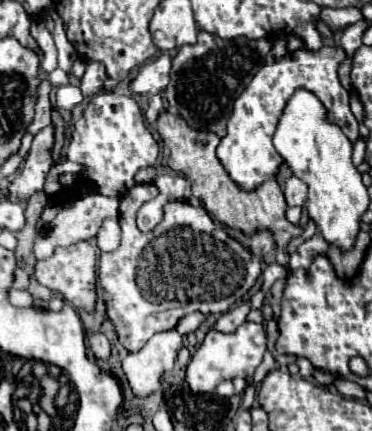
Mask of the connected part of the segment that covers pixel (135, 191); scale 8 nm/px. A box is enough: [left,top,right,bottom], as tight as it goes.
[99,184,261,352]

